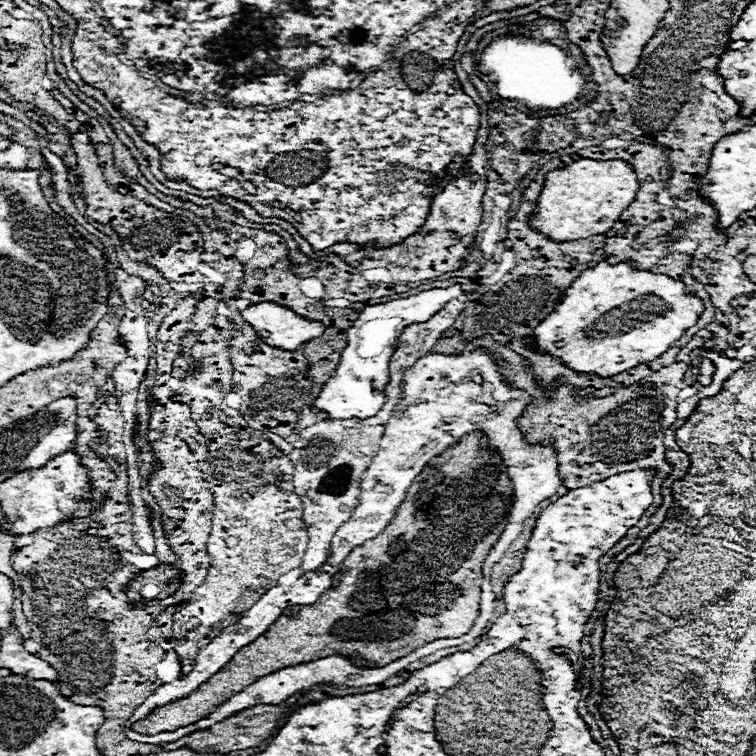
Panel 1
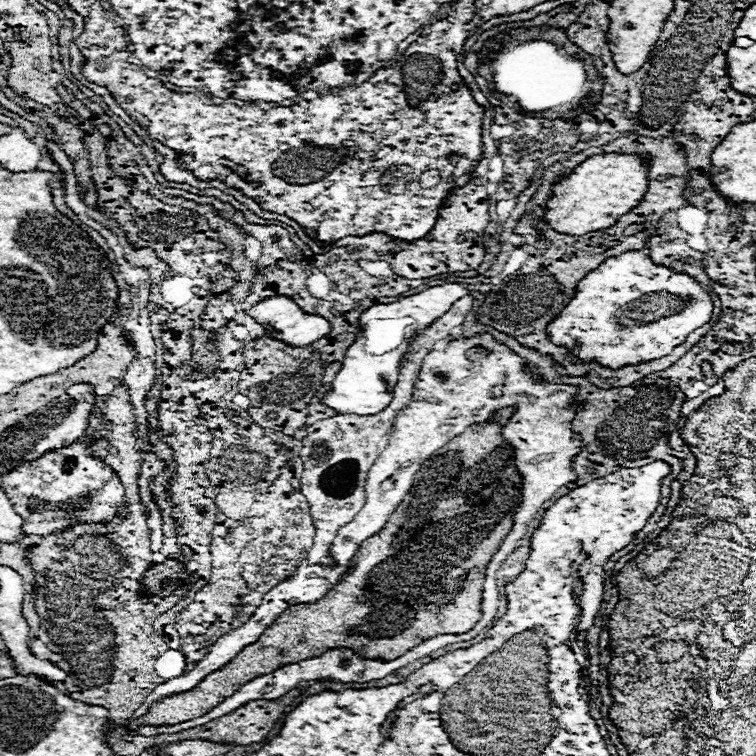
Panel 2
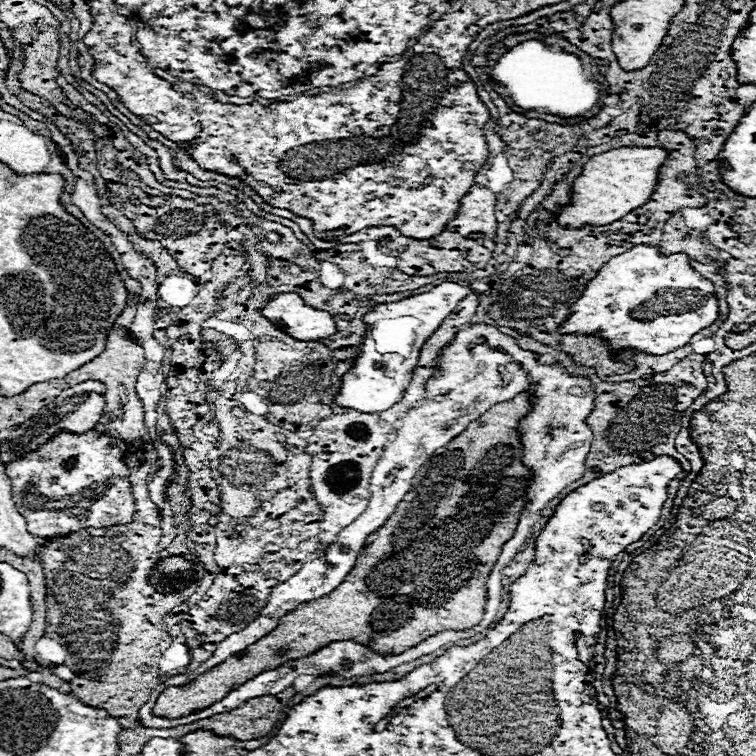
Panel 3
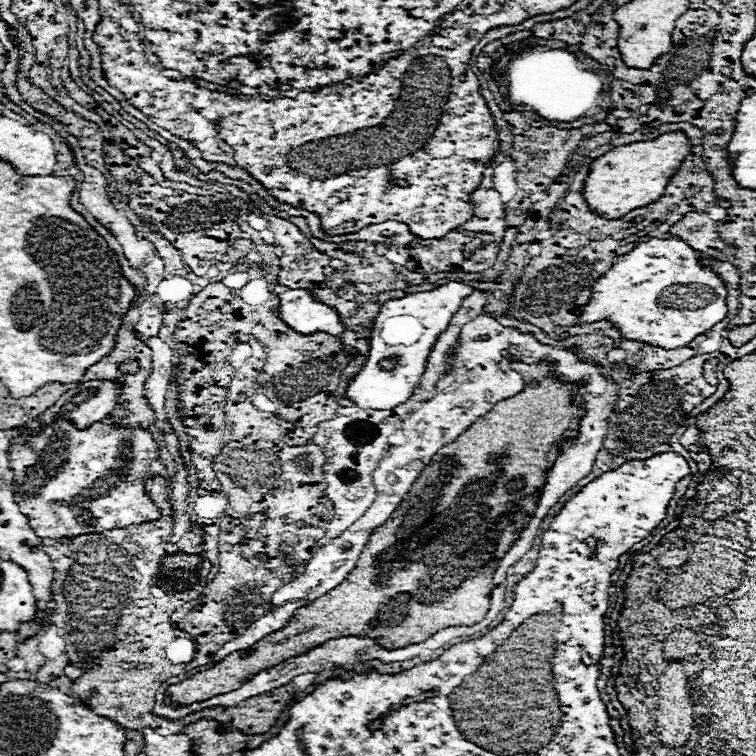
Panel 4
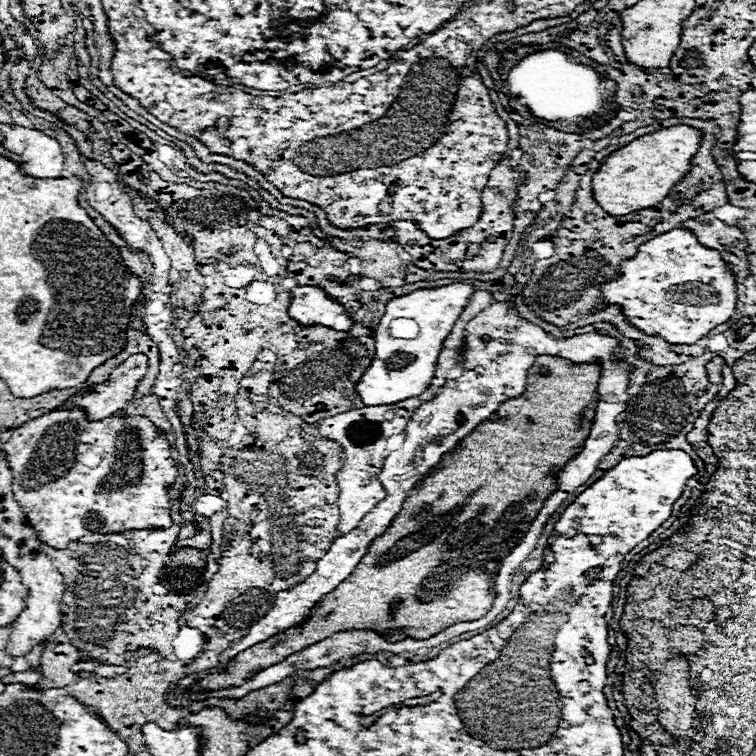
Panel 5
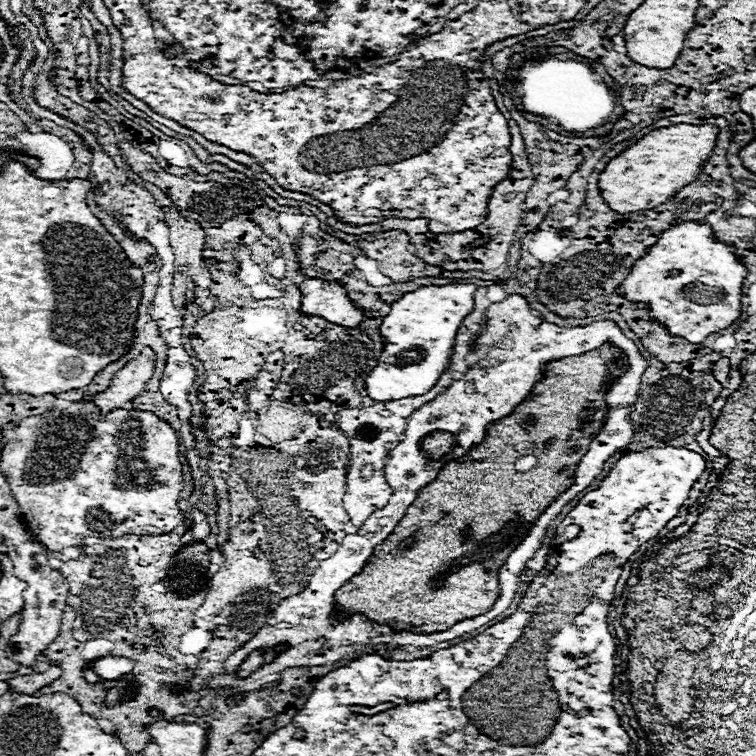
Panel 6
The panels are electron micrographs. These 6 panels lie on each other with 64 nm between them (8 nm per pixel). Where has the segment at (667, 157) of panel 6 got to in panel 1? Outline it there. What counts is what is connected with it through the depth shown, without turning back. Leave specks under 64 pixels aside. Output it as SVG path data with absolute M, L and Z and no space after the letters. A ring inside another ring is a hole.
M582 158L566 168L546 174L544 190L538 198L538 212L530 224L556 242L606 234L622 210L634 202L638 190L640 180L628 162Z

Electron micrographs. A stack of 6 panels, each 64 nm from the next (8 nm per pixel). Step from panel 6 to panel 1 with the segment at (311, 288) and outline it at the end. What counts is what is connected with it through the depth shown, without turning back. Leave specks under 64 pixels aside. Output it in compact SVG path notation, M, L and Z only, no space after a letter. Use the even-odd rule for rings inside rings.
M276 302L252 304L242 310L242 318L254 326L262 342L282 350L298 350L302 344L318 338L326 330L322 322L306 320Z

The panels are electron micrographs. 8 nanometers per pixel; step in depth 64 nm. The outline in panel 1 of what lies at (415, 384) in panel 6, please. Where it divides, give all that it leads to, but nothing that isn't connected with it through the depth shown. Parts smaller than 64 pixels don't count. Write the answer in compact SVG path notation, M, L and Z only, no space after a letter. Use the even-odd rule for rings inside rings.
M460 284L448 288L432 288L424 290L416 296L398 298L386 304L374 304L360 310L358 320L348 330L348 346L342 350L336 374L324 384L320 396L314 400L314 408L326 412L332 420L334 418L370 418L378 414L382 404L386 402L386 384L390 380L390 356L398 346L398 338L402 330L410 324L426 322L438 310L442 310L450 300L464 296Z

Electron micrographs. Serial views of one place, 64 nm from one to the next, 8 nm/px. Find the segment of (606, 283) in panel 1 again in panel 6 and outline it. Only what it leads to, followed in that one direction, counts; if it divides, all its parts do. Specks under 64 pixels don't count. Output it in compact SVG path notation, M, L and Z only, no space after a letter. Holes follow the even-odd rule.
M682 222L660 236L648 254L632 266L616 292L632 302L648 302L650 318L664 322L672 336L678 334L692 344L702 344L706 336L740 318L744 276L742 258L736 256L732 244L714 238L710 224Z

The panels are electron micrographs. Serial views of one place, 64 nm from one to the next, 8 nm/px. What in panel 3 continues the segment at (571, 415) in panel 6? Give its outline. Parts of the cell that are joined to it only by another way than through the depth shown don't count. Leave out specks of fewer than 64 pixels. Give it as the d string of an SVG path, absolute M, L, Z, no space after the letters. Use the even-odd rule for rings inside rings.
M522 392L504 404L494 404L458 438L438 448L422 470L418 470L412 490L396 506L396 512L388 518L388 522L366 538L356 566L336 590L298 606L286 614L280 620L280 626L266 634L266 638L260 638L240 654L226 658L226 662L218 664L214 670L200 674L194 682L190 682L190 686L166 688L154 704L154 714L168 718L188 716L212 702L218 702L256 674L278 668L288 660L314 654L330 642L354 640L368 644L372 650L382 654L400 654L442 630L466 630L476 626L486 610L486 582L490 570L494 568L502 546L516 532L520 514L526 508L526 488L532 484L532 470L522 464L522 444L518 434L520 420L528 414L528 410L530 394Z

